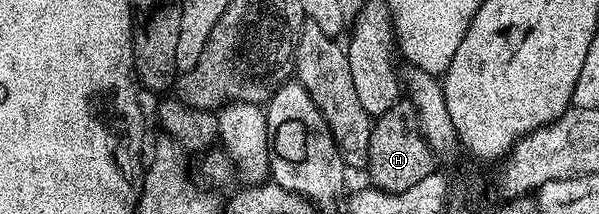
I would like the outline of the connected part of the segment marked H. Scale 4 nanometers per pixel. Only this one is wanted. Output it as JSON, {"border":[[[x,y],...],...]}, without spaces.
{"border":[[[400,98],[385,114],[374,117],[369,138],[369,158],[367,159],[367,176],[370,187],[383,192],[400,192],[417,186],[421,178],[429,178],[436,171],[436,153],[431,151],[427,139],[419,125],[419,115],[411,101]]]}

